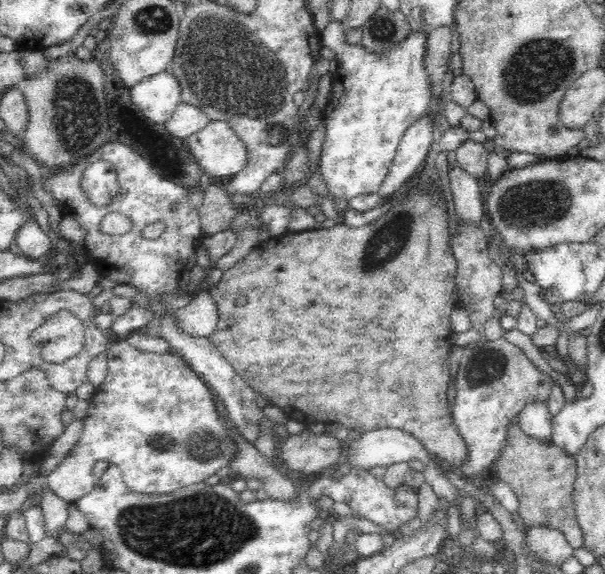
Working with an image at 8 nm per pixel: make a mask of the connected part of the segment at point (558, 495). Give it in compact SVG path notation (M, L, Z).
M513 420L506 428L505 444L489 474L505 481L513 489L514 496L518 499L515 509L517 519L525 529L545 526L559 530L576 551L584 546L584 533L579 525L574 503L576 466L575 456L565 454L565 451L551 442L529 437L522 431L517 420Z

